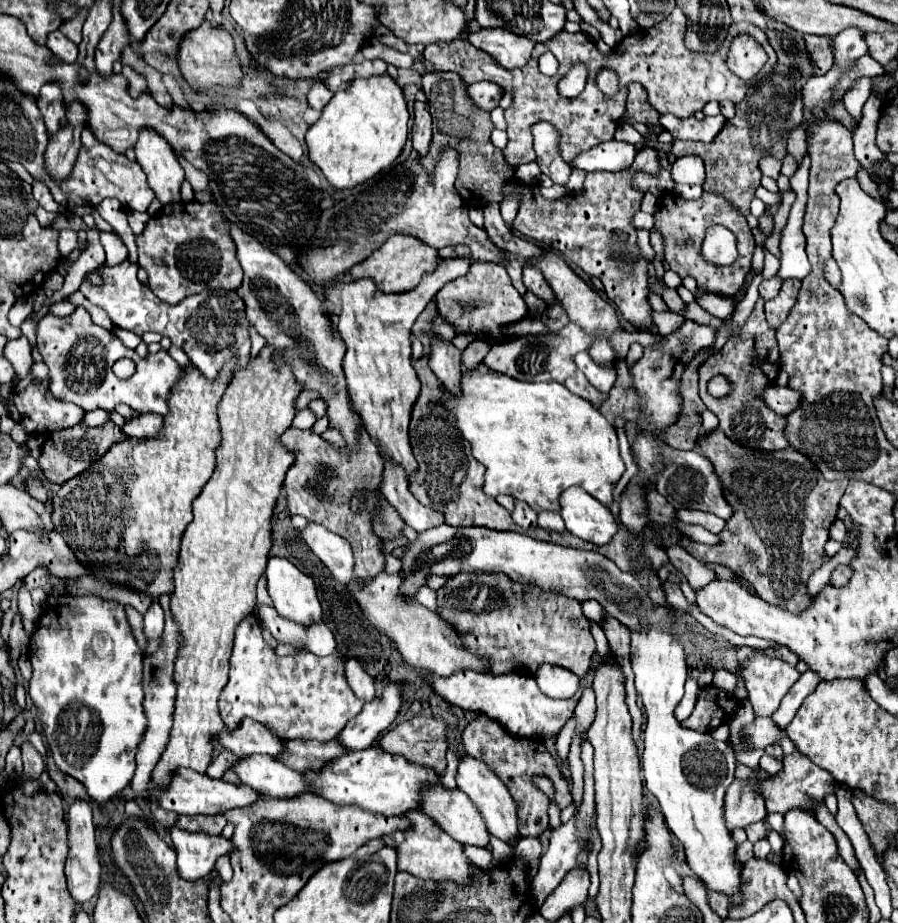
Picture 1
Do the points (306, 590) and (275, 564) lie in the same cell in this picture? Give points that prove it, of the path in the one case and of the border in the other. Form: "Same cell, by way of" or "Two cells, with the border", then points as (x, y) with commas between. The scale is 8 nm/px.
Same cell, by way of (286, 586)

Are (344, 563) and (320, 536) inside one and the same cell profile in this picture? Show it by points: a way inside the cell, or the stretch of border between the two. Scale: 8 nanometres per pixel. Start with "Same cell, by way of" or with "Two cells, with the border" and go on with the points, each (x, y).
Same cell, by way of (338, 545)

